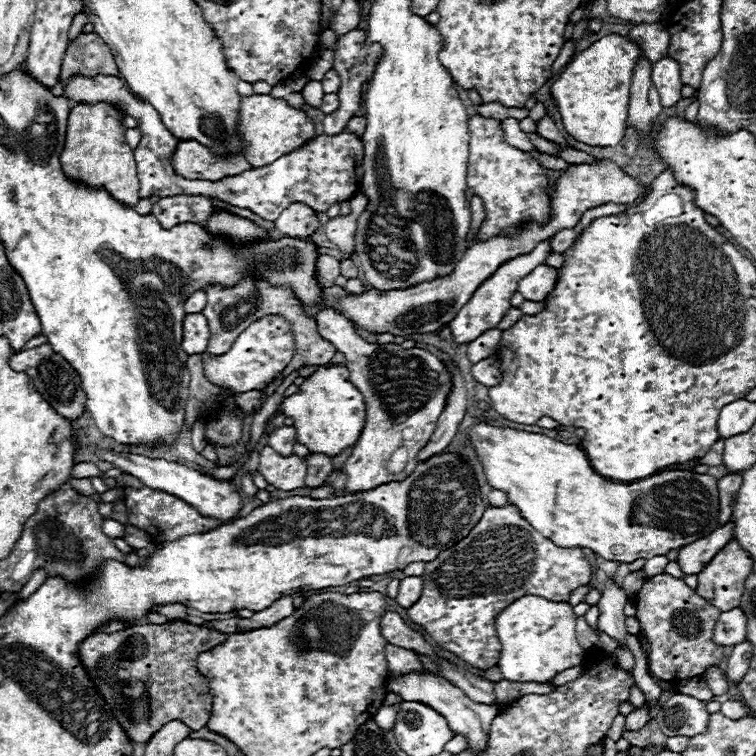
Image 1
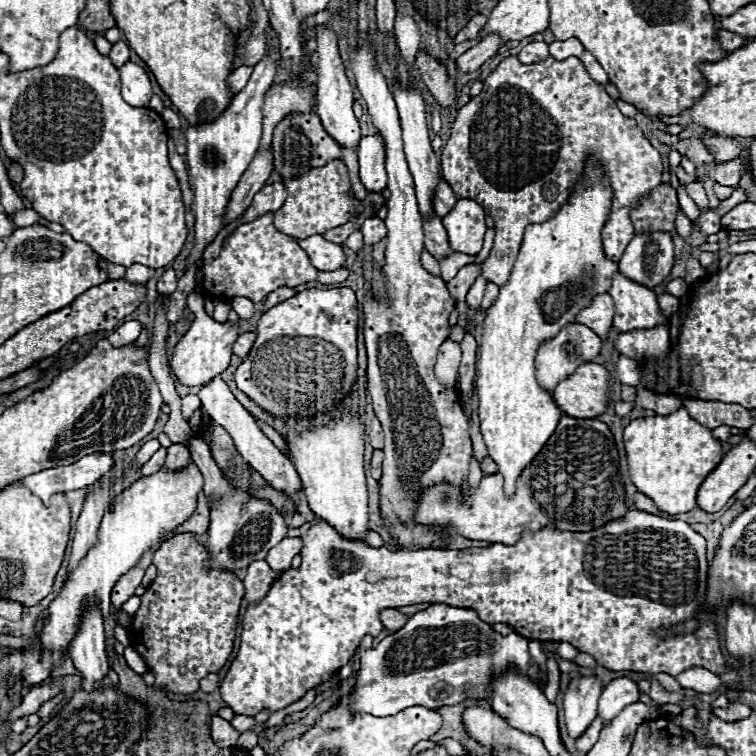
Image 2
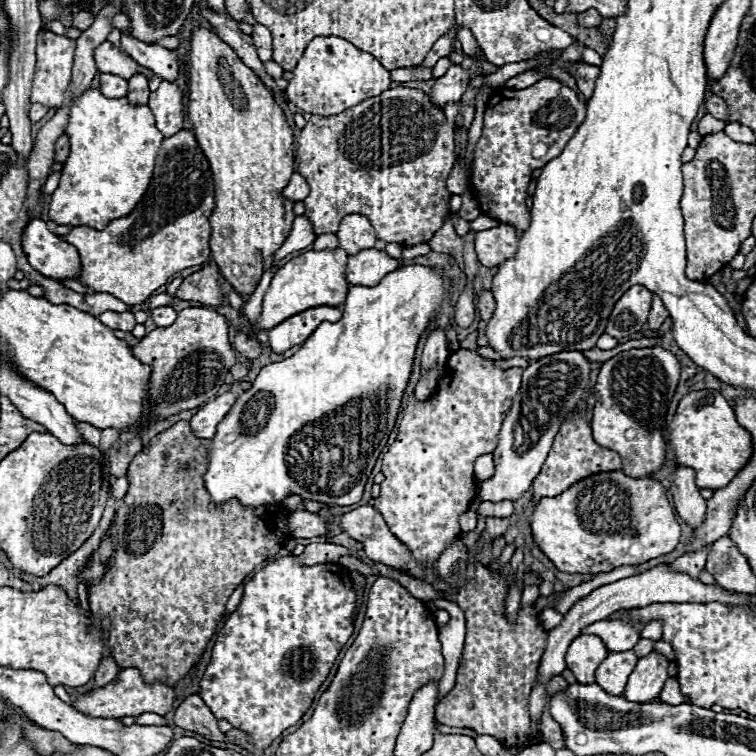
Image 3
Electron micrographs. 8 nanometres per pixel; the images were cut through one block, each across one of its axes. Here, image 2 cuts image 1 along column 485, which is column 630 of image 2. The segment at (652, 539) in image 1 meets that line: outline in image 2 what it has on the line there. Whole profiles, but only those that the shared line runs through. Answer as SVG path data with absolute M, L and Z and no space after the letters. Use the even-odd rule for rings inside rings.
M684 406L668 416L656 414L632 420L624 430L624 444L632 482L666 514L690 512L696 506L698 488L724 458L720 440L712 436L710 428L692 420Z

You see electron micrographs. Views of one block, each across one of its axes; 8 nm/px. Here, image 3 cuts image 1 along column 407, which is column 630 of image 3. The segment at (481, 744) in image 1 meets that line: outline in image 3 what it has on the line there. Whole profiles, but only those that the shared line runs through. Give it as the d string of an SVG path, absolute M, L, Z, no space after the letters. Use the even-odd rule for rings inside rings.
M650 652L640 658L634 672L628 678L624 696L630 702L648 702L656 698L668 678L668 658L658 652Z

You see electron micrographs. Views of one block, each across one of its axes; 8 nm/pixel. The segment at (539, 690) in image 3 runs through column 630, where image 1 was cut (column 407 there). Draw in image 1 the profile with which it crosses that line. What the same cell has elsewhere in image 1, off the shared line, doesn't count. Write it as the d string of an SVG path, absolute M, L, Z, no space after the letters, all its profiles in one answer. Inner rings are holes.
M406 576L400 582L396 602L402 608L410 608L412 604L416 604L416 600L420 598L420 594L422 594L422 576Z

